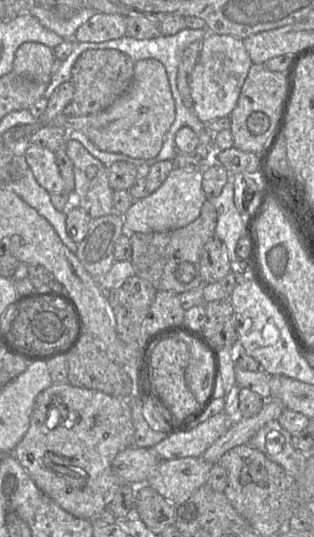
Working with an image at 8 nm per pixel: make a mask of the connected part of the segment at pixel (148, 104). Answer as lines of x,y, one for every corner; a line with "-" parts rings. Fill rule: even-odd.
157,59
136,61
130,88
109,107
95,114
69,117
60,114
47,125
82,132
97,148
137,159
152,159
175,120
175,102
164,65

